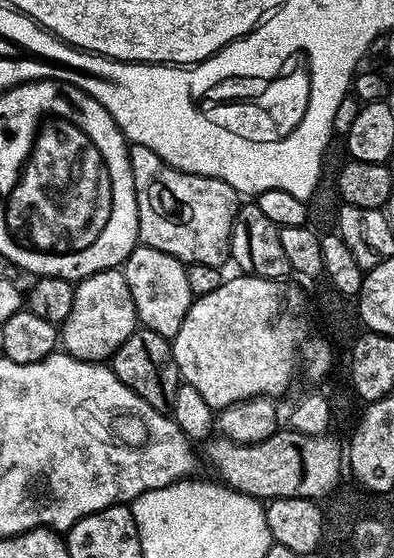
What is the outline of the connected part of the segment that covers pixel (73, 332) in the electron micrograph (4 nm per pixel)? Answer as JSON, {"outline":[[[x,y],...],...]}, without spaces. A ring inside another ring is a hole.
{"outline":[[[106,269],[84,277],[75,285],[73,311],[61,326],[61,345],[72,357],[82,361],[106,362],[133,335],[137,328],[137,318],[133,307],[133,295],[129,295],[129,283],[118,269]]]}

